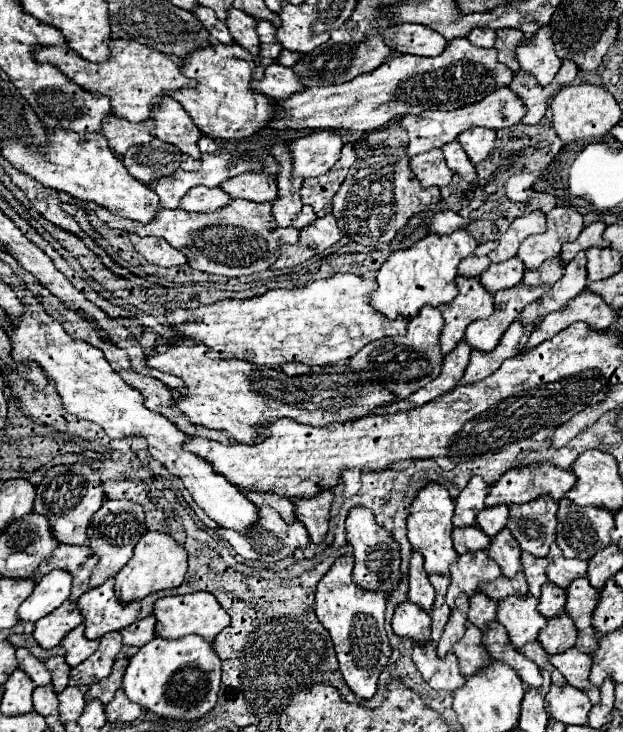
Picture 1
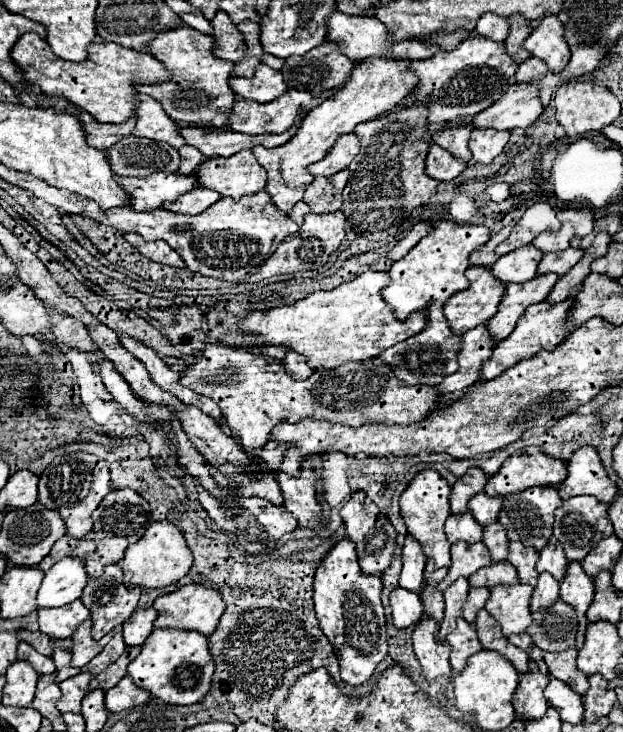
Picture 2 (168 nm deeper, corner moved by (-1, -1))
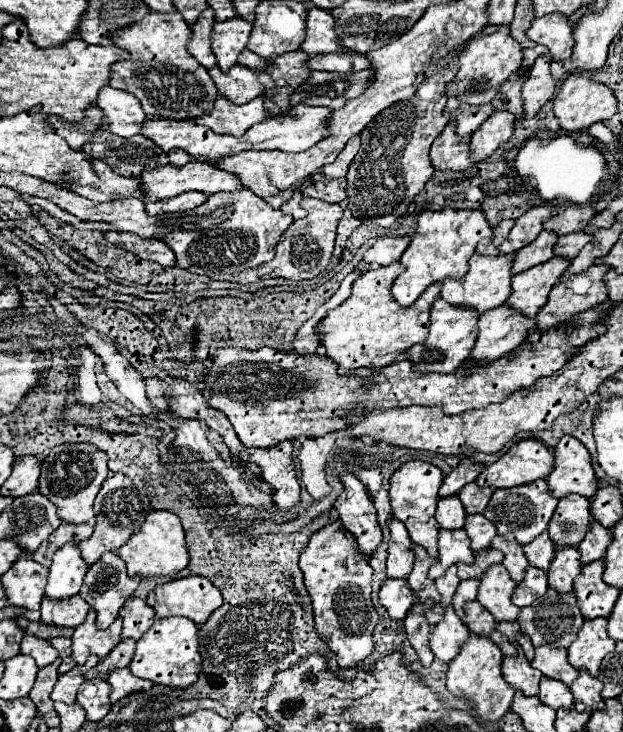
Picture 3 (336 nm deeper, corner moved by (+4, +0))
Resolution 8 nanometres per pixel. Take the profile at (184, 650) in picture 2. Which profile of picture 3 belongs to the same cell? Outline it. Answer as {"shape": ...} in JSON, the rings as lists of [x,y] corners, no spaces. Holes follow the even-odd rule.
{"shape":[[[166,617],[156,619],[150,631],[138,639],[136,653],[130,663],[130,671],[152,683],[184,689],[198,679],[200,673],[200,651],[198,651],[198,627],[184,617]]]}

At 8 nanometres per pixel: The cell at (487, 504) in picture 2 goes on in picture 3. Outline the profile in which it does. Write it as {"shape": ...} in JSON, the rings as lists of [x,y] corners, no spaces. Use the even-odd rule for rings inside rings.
{"shape":[[[470,483],[468,487],[464,487],[464,491],[460,491],[458,499],[462,501],[466,513],[484,513],[492,493],[492,487],[478,487],[476,483]]]}

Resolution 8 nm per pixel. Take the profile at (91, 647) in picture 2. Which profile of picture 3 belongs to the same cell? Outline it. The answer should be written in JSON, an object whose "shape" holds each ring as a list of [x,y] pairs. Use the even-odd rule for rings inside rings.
{"shape":[[[90,609],[86,621],[76,627],[72,635],[72,657],[78,665],[84,665],[88,655],[106,657],[118,643],[120,643],[120,631],[122,631],[122,619],[118,617],[108,629],[96,627],[96,611]]]}

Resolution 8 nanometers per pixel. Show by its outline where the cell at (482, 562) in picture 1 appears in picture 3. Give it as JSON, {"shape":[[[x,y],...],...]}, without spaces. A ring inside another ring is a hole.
{"shape":[[[440,529],[438,539],[440,539],[440,543],[438,543],[438,561],[428,571],[430,579],[438,579],[454,563],[460,563],[460,561],[464,561],[468,565],[472,563],[474,553],[470,549],[470,539],[464,533],[464,529],[458,529],[458,531]]]}

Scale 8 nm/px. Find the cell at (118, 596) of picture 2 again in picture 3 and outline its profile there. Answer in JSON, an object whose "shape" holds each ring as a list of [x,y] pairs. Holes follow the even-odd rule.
{"shape":[[[104,553],[94,565],[88,567],[80,595],[96,609],[96,625],[106,629],[118,617],[124,601],[136,591],[140,577],[128,577],[124,561],[118,553]]]}

